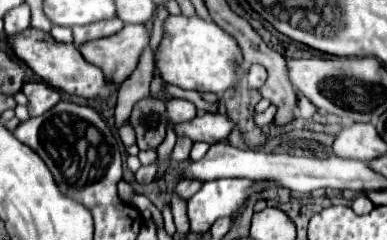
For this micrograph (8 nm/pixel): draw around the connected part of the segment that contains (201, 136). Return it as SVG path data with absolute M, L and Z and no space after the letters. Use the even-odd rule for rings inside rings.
M206 112L204 116L196 116L190 122L174 126L176 134L186 134L192 142L208 142L208 144L226 140L234 128L236 122L220 112Z

